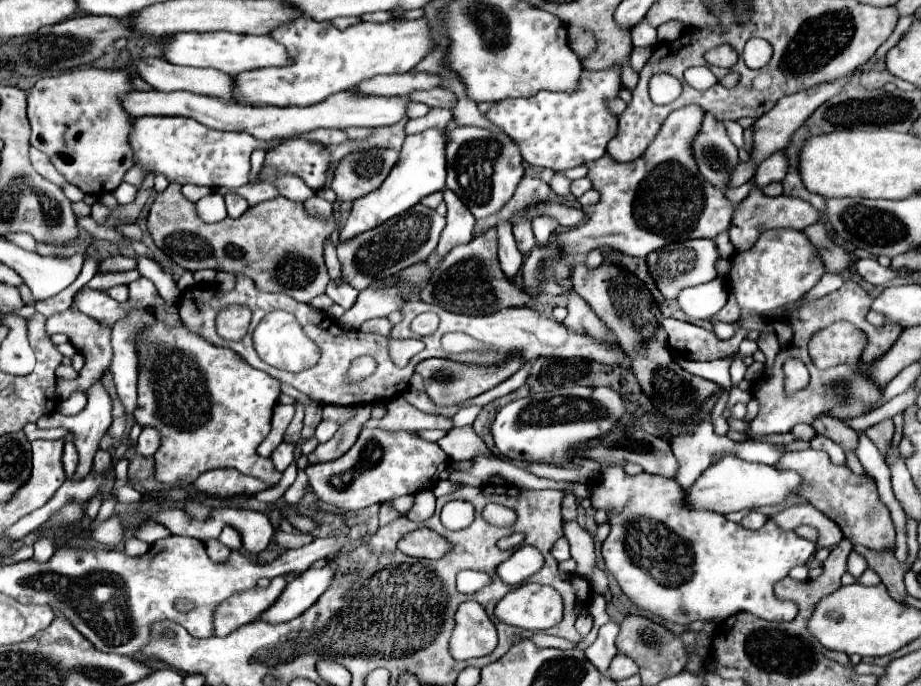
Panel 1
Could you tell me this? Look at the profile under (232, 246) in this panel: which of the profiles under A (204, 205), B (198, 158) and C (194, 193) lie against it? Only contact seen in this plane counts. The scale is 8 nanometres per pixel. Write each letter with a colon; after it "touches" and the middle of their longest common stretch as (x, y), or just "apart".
A: touches (205, 220)
B: touches (176, 182)
C: touches (186, 196)

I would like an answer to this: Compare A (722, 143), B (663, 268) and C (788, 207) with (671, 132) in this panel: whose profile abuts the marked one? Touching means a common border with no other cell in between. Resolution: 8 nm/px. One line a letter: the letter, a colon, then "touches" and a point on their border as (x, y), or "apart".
A: touches (696, 161)
B: touches (677, 242)
C: touches (731, 218)

